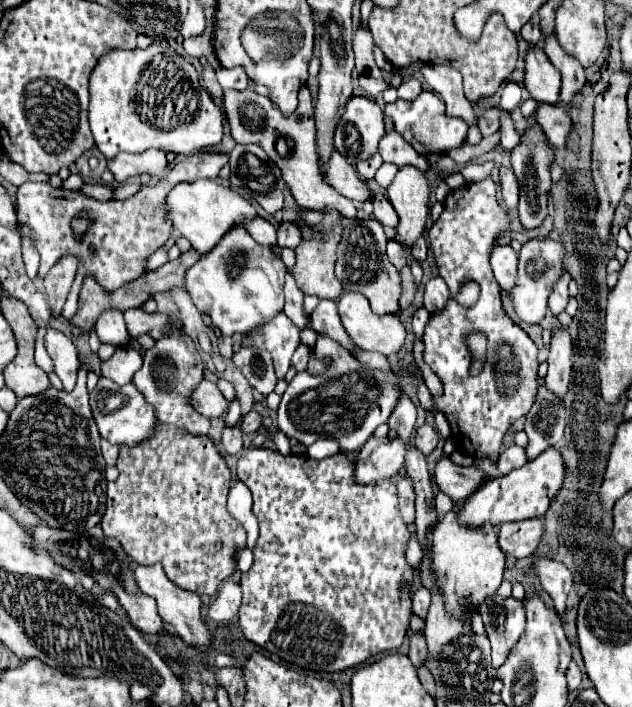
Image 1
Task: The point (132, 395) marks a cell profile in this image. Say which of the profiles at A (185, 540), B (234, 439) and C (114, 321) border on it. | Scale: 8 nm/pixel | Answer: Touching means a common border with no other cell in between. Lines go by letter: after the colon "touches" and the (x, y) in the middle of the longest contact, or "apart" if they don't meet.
A: touches (140, 441)
B: apart
C: apart

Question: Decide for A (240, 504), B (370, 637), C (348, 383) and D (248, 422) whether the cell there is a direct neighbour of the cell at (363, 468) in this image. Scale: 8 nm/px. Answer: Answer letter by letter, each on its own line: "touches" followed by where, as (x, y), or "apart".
A: apart
B: touches (368, 483)
C: touches (362, 445)
D: apart

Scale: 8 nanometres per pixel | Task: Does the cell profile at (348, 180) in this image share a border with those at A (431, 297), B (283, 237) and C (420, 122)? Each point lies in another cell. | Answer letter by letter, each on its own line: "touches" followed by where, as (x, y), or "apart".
A: apart
B: apart
C: apart

